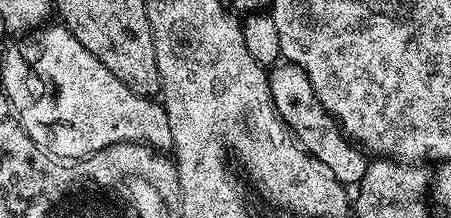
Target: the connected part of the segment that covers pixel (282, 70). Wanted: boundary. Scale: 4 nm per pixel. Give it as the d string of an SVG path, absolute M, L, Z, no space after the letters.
M282 62L268 72L268 77L275 109L297 142L314 159L327 165L327 169L331 169L331 173L335 173L335 177L340 183L360 184L367 166L366 152L350 142L341 128L337 126L333 116L325 112L323 105L311 89L311 81L307 81L307 75L293 63Z

